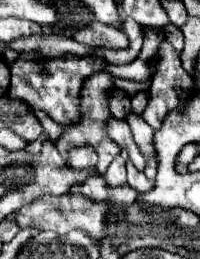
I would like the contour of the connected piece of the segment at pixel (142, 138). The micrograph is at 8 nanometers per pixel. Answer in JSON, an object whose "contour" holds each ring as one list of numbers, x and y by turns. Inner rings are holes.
{"contour":[[133,112,127,115,126,120,131,126,135,142,139,145,144,155,146,155,147,163,144,173,149,179,155,179,159,160,153,143,154,130,152,127,149,127,150,125,148,125,141,116]]}

